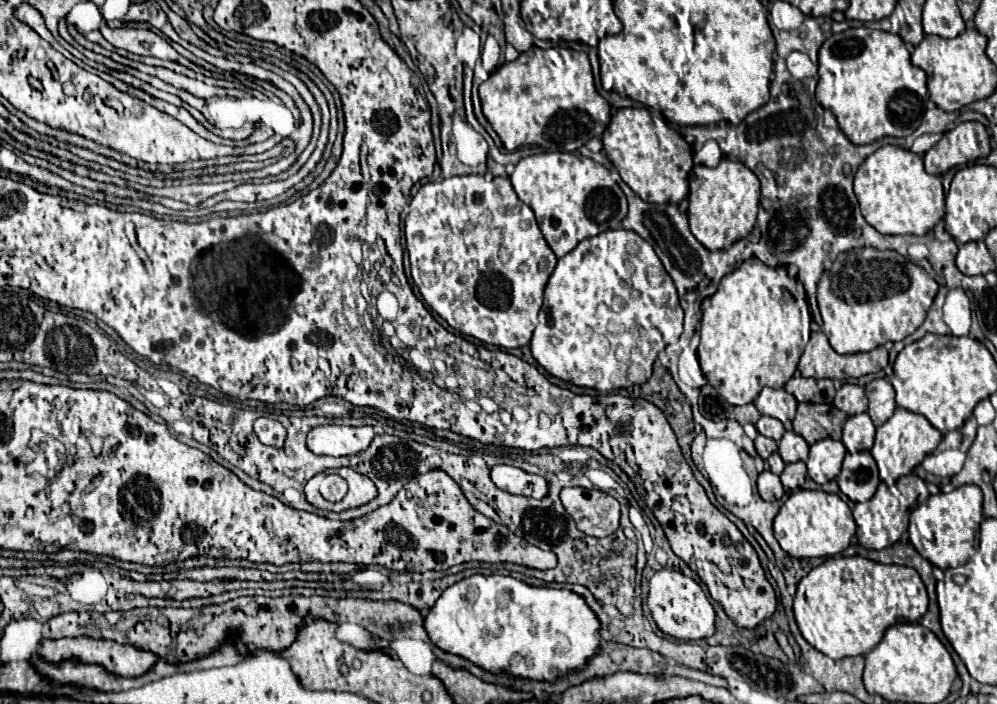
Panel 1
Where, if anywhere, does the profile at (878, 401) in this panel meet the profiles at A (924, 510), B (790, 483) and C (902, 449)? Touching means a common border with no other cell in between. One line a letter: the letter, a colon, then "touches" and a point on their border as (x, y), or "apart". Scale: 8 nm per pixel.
A: apart
B: apart
C: touches (887, 419)

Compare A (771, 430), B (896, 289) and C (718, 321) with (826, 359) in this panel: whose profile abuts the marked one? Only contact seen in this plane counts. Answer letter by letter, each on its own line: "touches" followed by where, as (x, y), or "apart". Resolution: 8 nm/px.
A: apart
B: touches (849, 353)
C: touches (802, 351)

